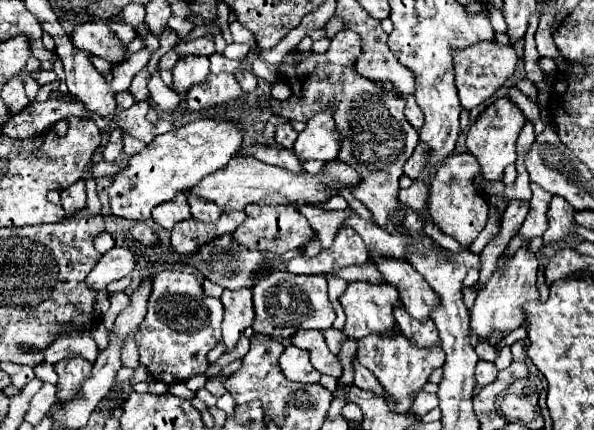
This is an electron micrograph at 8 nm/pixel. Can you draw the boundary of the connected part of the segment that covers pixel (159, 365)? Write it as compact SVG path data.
M163 269L149 275L149 281L151 281L149 309L135 333L135 343L141 355L139 361L149 369L153 379L159 379L167 385L203 373L209 367L205 355L221 341L223 321L221 299L209 297L201 281L185 271Z

